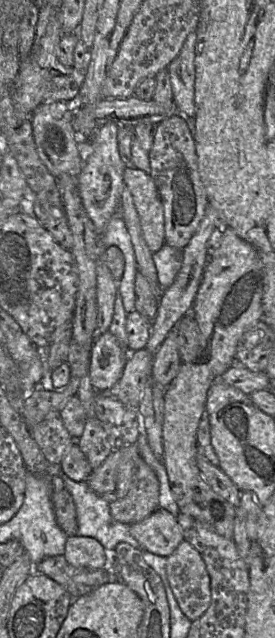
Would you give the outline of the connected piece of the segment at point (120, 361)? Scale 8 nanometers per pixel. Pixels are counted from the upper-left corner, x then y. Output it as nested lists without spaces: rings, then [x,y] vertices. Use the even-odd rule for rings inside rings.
[[[109,331],[94,340],[88,375],[96,393],[109,391],[115,386],[122,376],[129,353]]]

